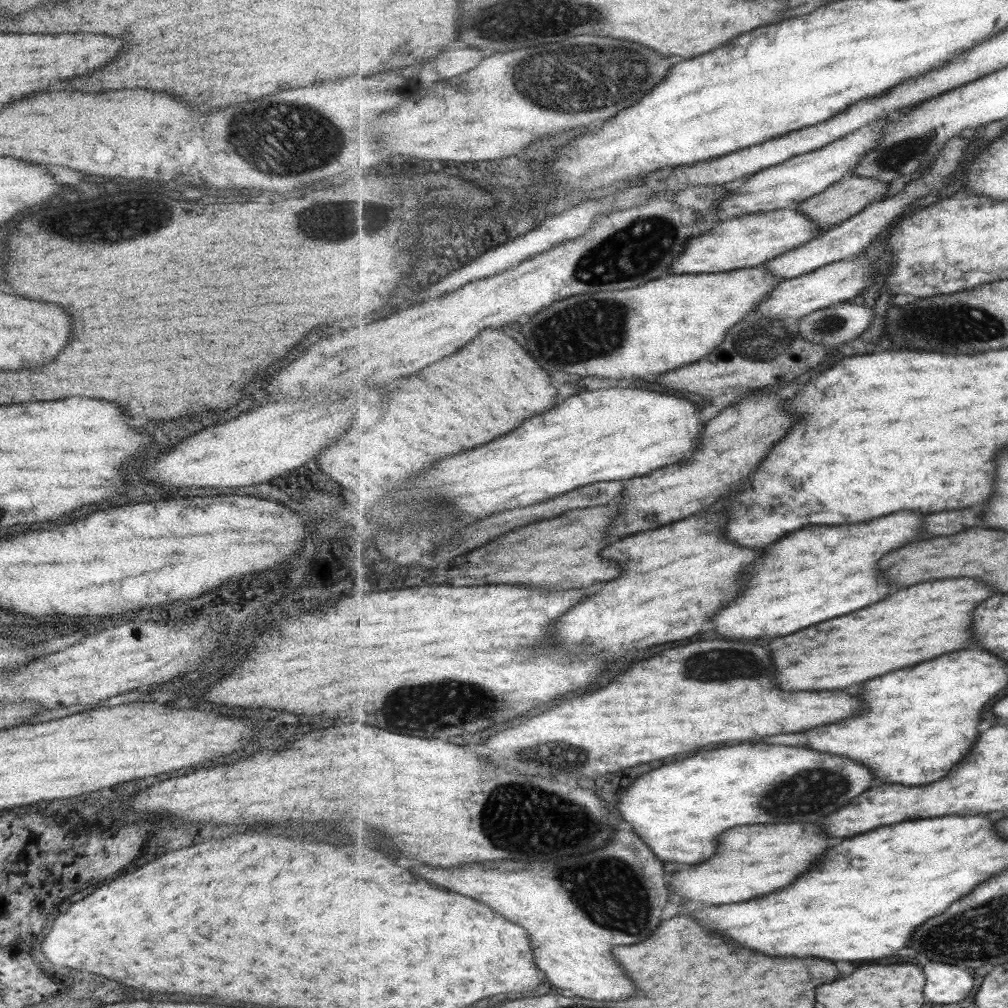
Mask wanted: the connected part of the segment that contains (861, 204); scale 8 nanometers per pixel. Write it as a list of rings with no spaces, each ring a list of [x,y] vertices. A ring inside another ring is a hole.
[[[853,174],[847,175],[843,180],[839,180],[837,184],[826,188],[825,192],[812,196],[809,200],[799,204],[797,211],[805,213],[807,217],[813,219],[817,225],[821,225],[827,231],[843,222],[847,222],[875,201],[881,200],[881,196],[887,194],[887,188],[889,188],[887,181],[859,177],[859,175]]]

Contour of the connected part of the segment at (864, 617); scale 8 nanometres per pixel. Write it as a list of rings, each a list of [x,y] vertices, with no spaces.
[[[953,578],[953,580],[937,580],[927,584],[917,584],[911,590],[901,590],[891,594],[887,600],[867,606],[859,612],[853,612],[843,618],[827,620],[817,624],[815,628],[807,628],[807,632],[795,632],[795,636],[783,636],[771,644],[771,652],[777,666],[777,684],[783,690],[841,690],[851,684],[867,682],[889,672],[917,666],[921,662],[939,658],[947,652],[963,650],[973,640],[973,610],[977,604],[987,600],[993,594],[989,584],[973,578]]]

